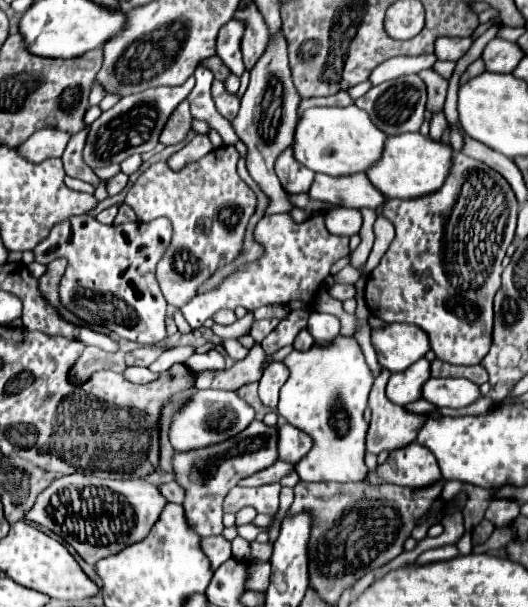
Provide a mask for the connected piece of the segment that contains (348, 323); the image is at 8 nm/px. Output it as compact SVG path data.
M342 313L340 315L341 329L340 334L343 336L353 336L357 327L357 318L354 314Z

